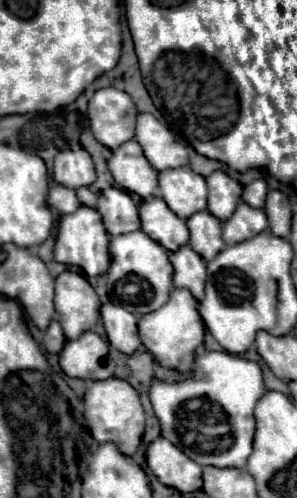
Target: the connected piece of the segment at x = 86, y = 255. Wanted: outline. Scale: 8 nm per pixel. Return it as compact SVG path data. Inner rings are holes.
M81 206L77 212L61 216L59 234L55 240L55 260L67 266L77 266L87 276L99 276L107 272L109 262L111 262L109 234L101 222L101 214L97 214L95 208Z

